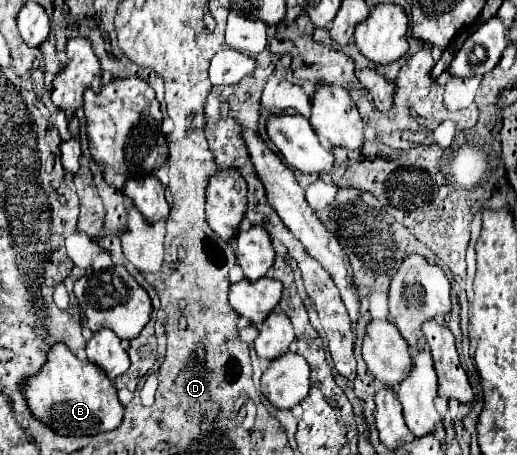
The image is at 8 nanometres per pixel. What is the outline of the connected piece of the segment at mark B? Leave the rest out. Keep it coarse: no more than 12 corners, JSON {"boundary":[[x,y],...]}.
{"boundary":[[67,346],[25,386],[35,418],[63,436],[123,420],[113,382]]}

